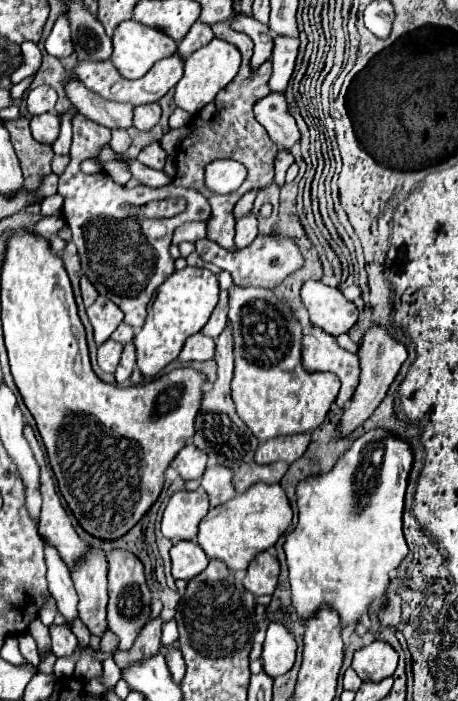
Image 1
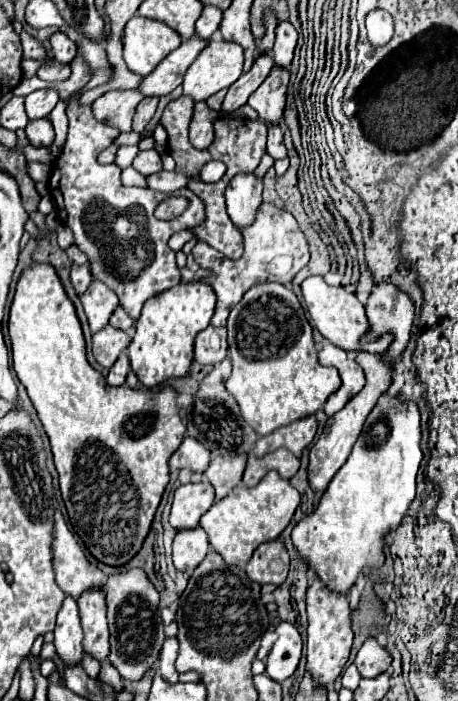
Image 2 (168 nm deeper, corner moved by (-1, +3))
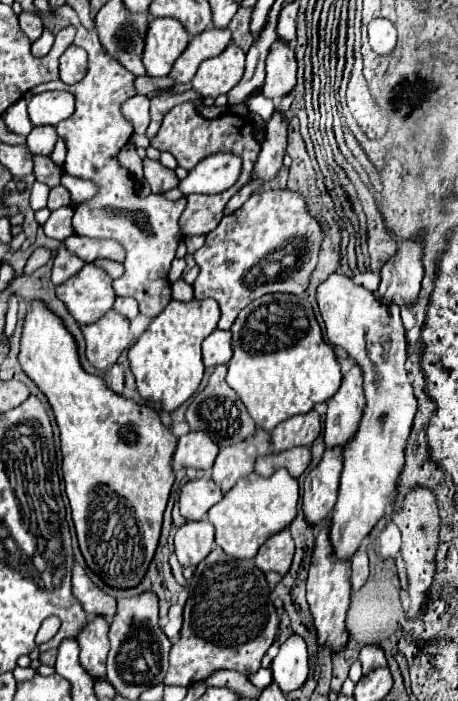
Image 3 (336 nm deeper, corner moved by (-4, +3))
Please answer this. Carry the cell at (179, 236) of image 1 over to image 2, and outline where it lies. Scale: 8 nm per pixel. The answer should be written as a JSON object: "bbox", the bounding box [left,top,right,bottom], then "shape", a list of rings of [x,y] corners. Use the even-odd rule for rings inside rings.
{"bbox":[170,229,194,251],"shape":[[[184,229],[184,231],[178,231],[178,233],[174,233],[172,237],[170,237],[170,249],[172,251],[180,251],[182,249],[182,245],[186,243],[186,241],[190,241],[194,235],[188,235],[188,231]]]}

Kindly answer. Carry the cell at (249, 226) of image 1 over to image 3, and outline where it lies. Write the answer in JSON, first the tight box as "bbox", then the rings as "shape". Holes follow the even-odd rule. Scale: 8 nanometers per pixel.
{"bbox":[225,113,287,213],"shape":[[[277,113],[271,117],[271,121],[265,127],[267,133],[267,141],[261,147],[261,153],[255,161],[253,173],[251,173],[251,181],[247,185],[243,185],[227,203],[225,213],[233,213],[235,209],[239,209],[239,205],[243,205],[247,201],[247,197],[251,197],[263,183],[275,179],[279,167],[283,165],[283,155],[287,149],[287,121],[283,121]]]}

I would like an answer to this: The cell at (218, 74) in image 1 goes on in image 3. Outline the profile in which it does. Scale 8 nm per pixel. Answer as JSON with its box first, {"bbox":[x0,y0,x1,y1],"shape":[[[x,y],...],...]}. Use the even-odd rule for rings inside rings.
{"bbox":[191,45,245,97],"shape":[[[229,45],[217,57],[203,61],[191,81],[193,89],[201,97],[217,97],[221,93],[229,93],[239,79],[243,77],[245,69],[245,51],[237,45]]]}

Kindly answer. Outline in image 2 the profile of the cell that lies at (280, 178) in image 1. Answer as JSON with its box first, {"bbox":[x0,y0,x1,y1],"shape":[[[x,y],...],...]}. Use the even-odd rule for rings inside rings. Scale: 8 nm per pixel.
{"bbox":[266,125,286,159],"shape":[[[268,125],[268,145],[266,147],[274,159],[286,157],[286,147],[282,141],[282,127],[280,125]]]}

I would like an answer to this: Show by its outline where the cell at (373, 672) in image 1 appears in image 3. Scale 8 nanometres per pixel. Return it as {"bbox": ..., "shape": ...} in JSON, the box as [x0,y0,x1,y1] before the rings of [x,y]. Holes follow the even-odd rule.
{"bbox":[359,645,387,675],"shape":[[[367,645],[361,649],[359,661],[363,665],[363,675],[379,669],[379,667],[387,667],[387,659],[385,659],[385,651],[379,645]]]}

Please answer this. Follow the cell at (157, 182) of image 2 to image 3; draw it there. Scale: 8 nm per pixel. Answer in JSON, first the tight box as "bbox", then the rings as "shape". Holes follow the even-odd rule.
{"bbox":[179,153,239,195],"shape":[[[231,153],[211,155],[199,161],[185,179],[179,181],[179,189],[183,195],[191,193],[221,193],[229,189],[239,177],[239,157]]]}

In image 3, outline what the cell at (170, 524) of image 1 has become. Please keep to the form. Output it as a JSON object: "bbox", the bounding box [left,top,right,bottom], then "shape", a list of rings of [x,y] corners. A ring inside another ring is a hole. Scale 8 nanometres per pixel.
{"bbox":[181,479,223,521],"shape":[[[193,479],[181,487],[181,515],[187,521],[199,521],[221,499],[223,493],[211,479]]]}

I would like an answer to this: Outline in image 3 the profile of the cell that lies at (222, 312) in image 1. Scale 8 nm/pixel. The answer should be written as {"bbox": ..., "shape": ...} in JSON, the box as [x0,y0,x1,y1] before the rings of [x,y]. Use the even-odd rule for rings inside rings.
{"bbox":[194,191,323,329],"shape":[[[267,191],[267,193],[253,193],[249,197],[249,201],[237,209],[235,213],[231,215],[225,215],[219,223],[217,229],[213,229],[207,237],[205,237],[205,245],[203,245],[199,251],[195,251],[195,263],[201,267],[201,273],[194,282],[194,297],[196,299],[213,298],[219,301],[219,309],[221,309],[221,319],[219,319],[219,329],[229,329],[237,317],[237,313],[249,305],[253,299],[265,295],[265,293],[275,293],[275,291],[285,291],[285,293],[293,293],[293,295],[301,295],[305,289],[307,289],[307,283],[309,283],[309,275],[311,275],[311,269],[315,269],[315,261],[317,261],[317,253],[319,253],[319,245],[321,245],[321,239],[323,239],[323,231],[319,227],[319,223],[307,213],[307,207],[305,207],[305,201],[303,197],[299,197],[299,193],[293,193],[293,191]]]}

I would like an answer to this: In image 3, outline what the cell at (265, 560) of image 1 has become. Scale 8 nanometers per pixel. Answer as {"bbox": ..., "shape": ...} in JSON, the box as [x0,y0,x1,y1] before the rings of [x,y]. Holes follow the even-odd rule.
{"bbox":[255,529,295,575],"shape":[[[283,529],[279,535],[269,537],[259,547],[259,553],[255,557],[255,565],[263,573],[275,571],[279,575],[285,575],[289,571],[289,567],[291,567],[293,551],[295,551],[295,545],[293,545],[291,533],[289,533],[289,529]]]}

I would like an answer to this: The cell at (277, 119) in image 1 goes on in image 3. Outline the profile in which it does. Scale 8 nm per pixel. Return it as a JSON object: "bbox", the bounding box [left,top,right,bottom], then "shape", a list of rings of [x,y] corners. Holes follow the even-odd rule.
{"bbox":[263,41,297,101],"shape":[[[277,41],[267,57],[267,77],[263,83],[263,95],[273,101],[279,101],[289,95],[295,87],[295,73],[297,61],[293,47],[283,45],[283,41]]]}

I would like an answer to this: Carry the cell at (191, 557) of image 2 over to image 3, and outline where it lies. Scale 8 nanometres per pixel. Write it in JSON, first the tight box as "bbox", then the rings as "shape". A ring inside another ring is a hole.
{"bbox":[175,521,215,567],"shape":[[[209,521],[185,523],[175,535],[175,555],[183,567],[195,567],[215,547],[213,525]]]}

